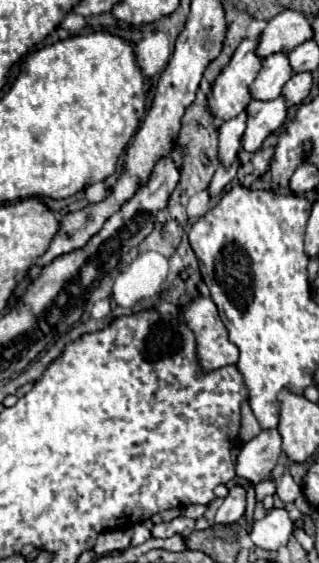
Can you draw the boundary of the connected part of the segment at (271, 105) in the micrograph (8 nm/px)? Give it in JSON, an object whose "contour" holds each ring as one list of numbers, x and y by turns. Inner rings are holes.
{"contour":[[280,98,276,100,252,100,246,108,248,120,246,130,242,134,242,150,256,152,268,134,278,130,286,120,286,104]]}

